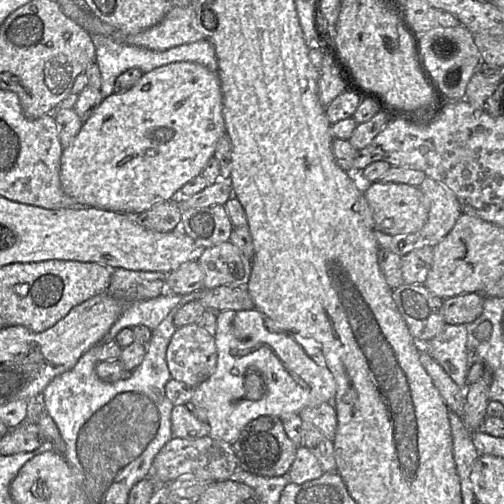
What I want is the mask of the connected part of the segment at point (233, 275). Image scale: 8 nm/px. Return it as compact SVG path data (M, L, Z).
M227 241L203 250L196 260L204 272L205 289L219 286L247 286L252 260Z

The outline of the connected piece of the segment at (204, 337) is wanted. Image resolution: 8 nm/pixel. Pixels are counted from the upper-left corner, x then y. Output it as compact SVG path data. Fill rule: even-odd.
M197 323L177 328L168 345L166 360L173 379L196 388L216 371L215 337Z

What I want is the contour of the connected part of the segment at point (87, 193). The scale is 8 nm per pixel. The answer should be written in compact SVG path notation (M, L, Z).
M183 61L166 64L143 73L139 81L128 91L121 94L113 93L102 101L92 116L83 123L80 132L71 144L63 149L60 167L61 185L67 195L85 207L138 216L157 204L179 198L181 188L201 175L208 161L214 157L217 143L225 134L223 96L218 74L194 62Z

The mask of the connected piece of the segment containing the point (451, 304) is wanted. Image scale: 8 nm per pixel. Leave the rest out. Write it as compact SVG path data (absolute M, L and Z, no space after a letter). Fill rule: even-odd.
M467 293L447 298L443 303L444 320L451 325L466 325L474 322L483 312L485 296Z

